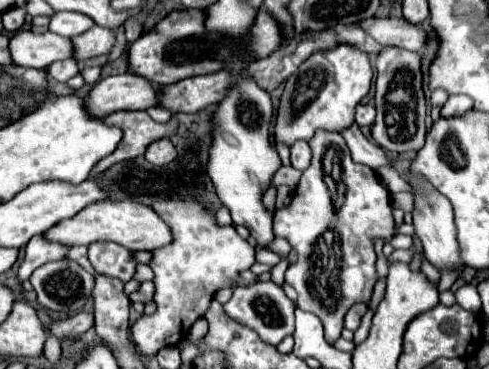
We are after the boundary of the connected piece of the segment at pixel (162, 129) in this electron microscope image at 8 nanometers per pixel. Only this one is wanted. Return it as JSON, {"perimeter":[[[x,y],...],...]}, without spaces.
{"perimeter":[[[117,111],[105,117],[105,123],[111,127],[119,127],[123,131],[123,139],[119,141],[119,147],[107,155],[103,161],[99,161],[93,167],[93,175],[103,173],[107,167],[111,167],[117,161],[133,159],[137,155],[143,155],[147,145],[161,139],[169,137],[175,131],[175,121],[171,119],[169,123],[161,125],[153,121],[147,111]]]}

